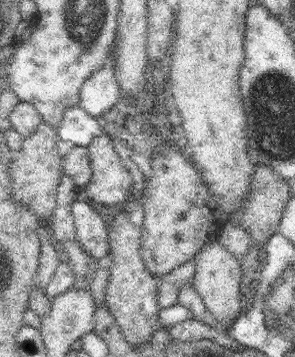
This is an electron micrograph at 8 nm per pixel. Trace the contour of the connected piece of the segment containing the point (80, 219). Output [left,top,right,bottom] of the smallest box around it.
[71,196,109,262]

